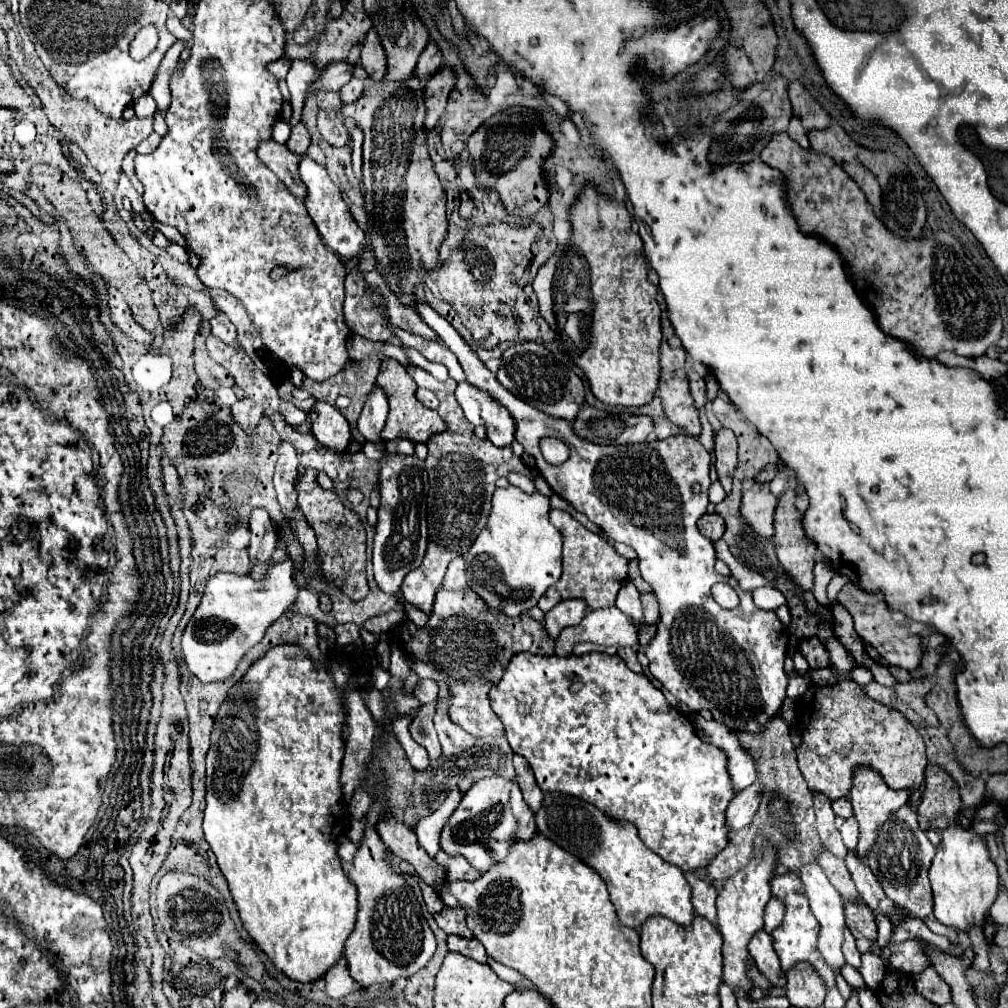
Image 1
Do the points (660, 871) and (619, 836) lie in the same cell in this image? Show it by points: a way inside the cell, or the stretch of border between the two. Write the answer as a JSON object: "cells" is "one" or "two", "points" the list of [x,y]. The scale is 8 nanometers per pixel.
{"cells":"one","points":[[658,866]]}

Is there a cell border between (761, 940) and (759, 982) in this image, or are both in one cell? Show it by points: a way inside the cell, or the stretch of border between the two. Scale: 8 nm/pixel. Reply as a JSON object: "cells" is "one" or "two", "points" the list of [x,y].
{"cells":"two","points":[[751,961],[754,961],[756,963],[756,966],[760,969],[760,972],[764,974],[764,976],[773,984],[773,986]]}

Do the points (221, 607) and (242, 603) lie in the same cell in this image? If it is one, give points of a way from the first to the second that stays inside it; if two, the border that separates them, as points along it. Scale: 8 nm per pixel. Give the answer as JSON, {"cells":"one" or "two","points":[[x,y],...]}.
{"cells":"one","points":[[230,601]]}

